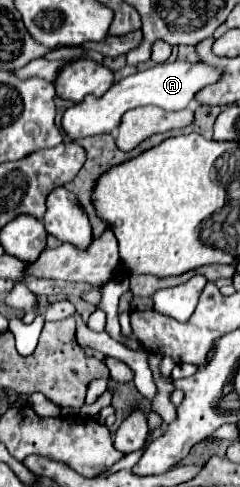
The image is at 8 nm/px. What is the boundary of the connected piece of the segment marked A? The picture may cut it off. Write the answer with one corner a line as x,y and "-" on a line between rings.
175,61
175,63
161,63
155,65
151,69
145,71
137,71
117,83
113,83
113,87
101,95
87,95
81,103
71,105
61,119
61,127
63,127
63,135
69,141
77,141
83,137
93,137
93,135
105,135
111,133
113,129
119,127
121,117
135,107
145,107
145,105
155,105
161,107
165,111
179,111
185,109
189,105
189,101
193,99
193,95
209,85
215,83
221,77
219,69
213,69
209,65
203,63
185,63
185,61

